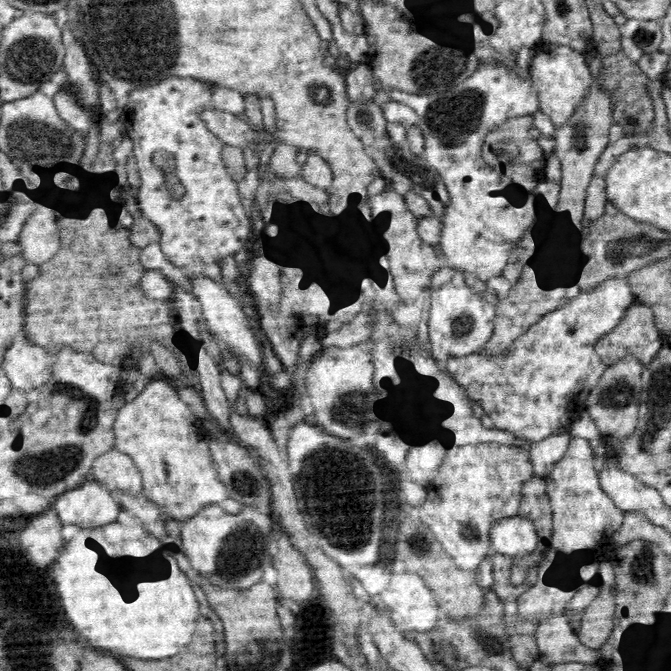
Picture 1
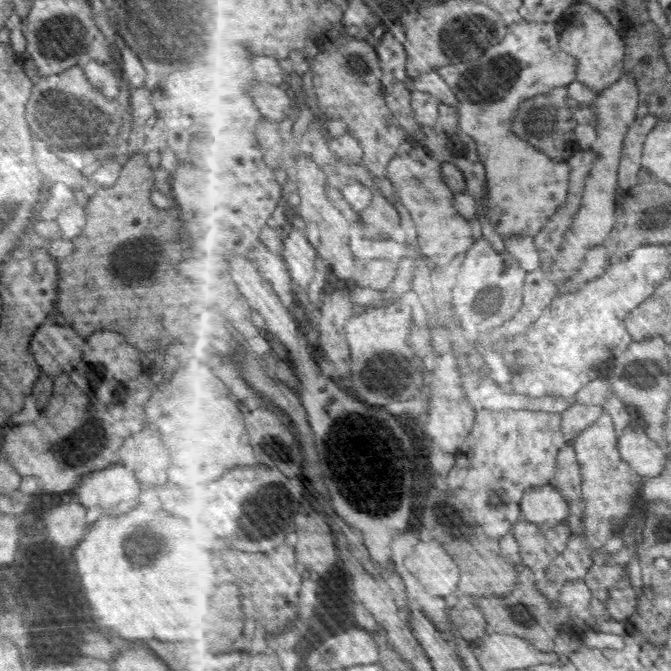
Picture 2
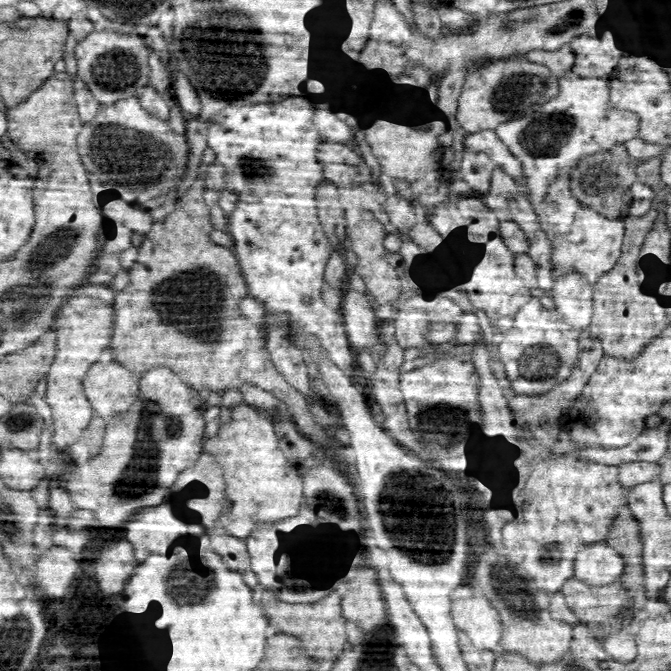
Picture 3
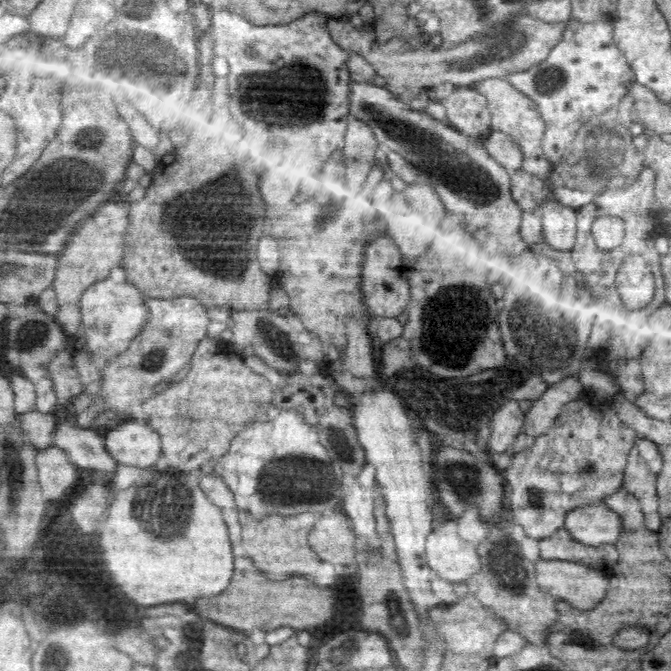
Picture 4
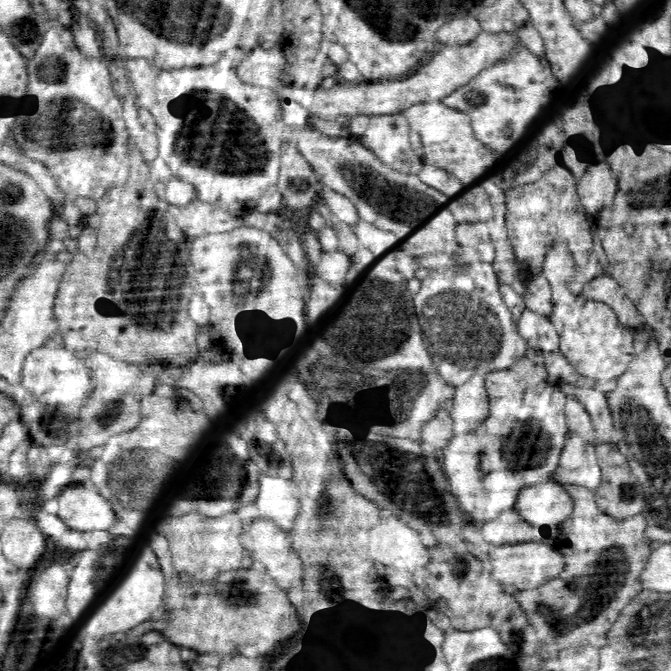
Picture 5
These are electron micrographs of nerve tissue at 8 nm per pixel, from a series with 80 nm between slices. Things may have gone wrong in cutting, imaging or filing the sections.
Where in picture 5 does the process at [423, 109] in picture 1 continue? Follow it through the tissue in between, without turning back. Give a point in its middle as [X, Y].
[510, 104]

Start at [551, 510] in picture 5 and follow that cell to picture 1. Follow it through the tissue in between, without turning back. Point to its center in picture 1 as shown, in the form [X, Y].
[517, 537]

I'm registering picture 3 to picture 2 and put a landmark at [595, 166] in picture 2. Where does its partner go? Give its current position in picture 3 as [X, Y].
[649, 221]

